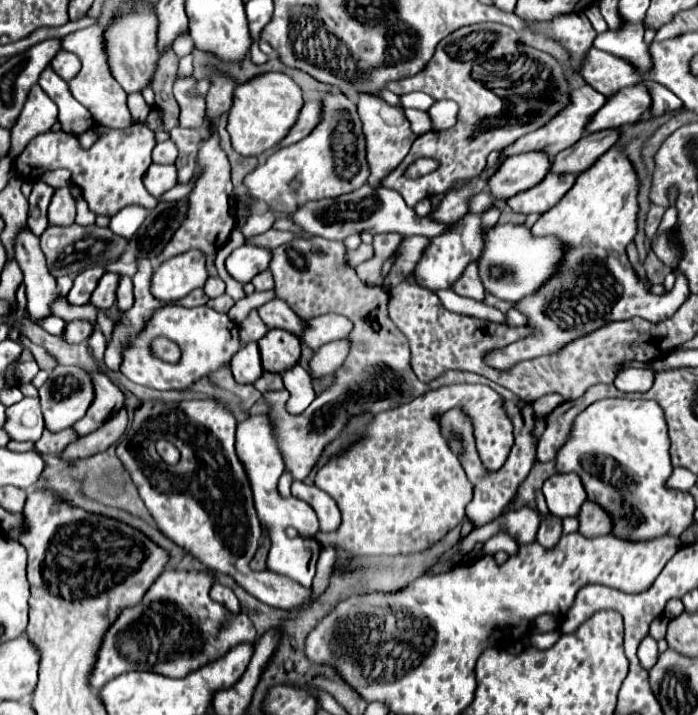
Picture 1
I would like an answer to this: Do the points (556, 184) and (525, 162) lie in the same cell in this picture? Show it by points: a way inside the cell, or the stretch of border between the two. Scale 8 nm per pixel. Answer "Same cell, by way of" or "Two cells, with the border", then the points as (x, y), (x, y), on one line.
Two cells, with the border (508, 200), (521, 193), (521, 191), (527, 191), (527, 189), (535, 187), (550, 172)

